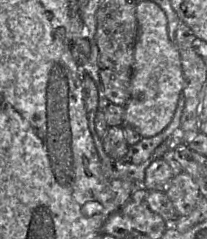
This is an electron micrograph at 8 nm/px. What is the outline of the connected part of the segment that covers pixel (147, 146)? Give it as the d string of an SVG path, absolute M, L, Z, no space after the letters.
M181 94L173 119L159 134L142 138L137 144L129 146L127 154L118 160L112 159L104 150L102 140L95 128L96 113L88 113L89 130L99 154L102 171L108 179L119 179L143 187L146 170L153 162L153 153L166 139L180 132L181 116L185 107L185 97Z

